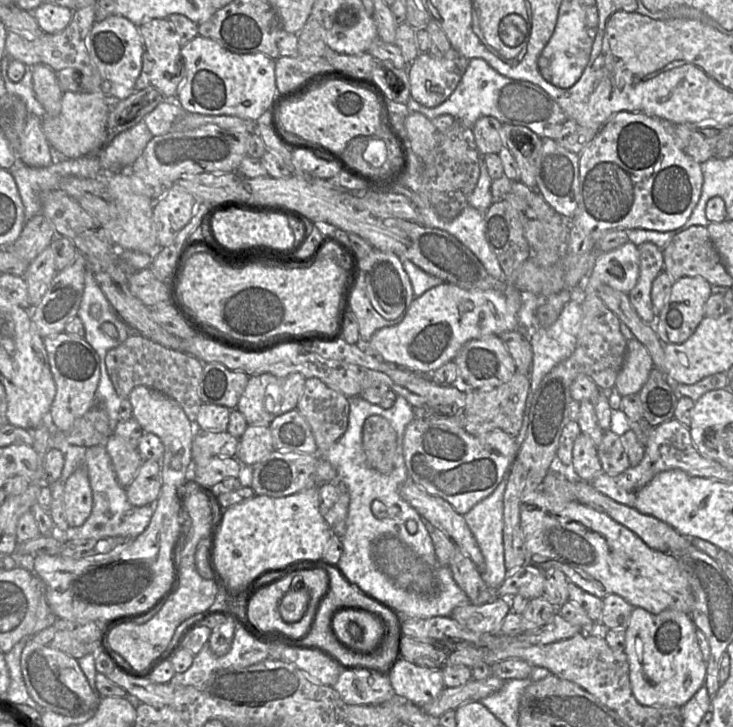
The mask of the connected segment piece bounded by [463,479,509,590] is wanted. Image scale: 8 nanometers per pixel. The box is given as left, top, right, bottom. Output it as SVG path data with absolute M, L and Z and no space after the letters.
M504 479L485 499L463 515L484 559L483 579L487 586L497 590L509 575L505 566L503 545Z

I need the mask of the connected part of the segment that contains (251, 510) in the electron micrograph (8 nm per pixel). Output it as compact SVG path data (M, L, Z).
M311 484L304 490L281 498L255 495L252 499L228 507L216 539L215 565L223 579L225 588L231 593L246 591L247 598L253 588L260 584L257 579L265 573L288 570L296 562L321 558L326 544L333 536L330 527L320 512L319 484Z

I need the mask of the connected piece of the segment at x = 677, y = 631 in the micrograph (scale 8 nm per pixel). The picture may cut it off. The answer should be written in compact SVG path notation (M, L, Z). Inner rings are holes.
M634 608L624 632L631 689L641 705L682 707L704 686L707 666L689 613L665 610L652 614Z

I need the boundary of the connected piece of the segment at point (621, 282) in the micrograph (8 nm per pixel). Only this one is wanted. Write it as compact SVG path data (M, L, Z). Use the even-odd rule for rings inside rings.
M627 242L615 250L600 253L588 275L577 286L586 294L596 294L601 285L628 293L638 281L639 263L638 247Z

